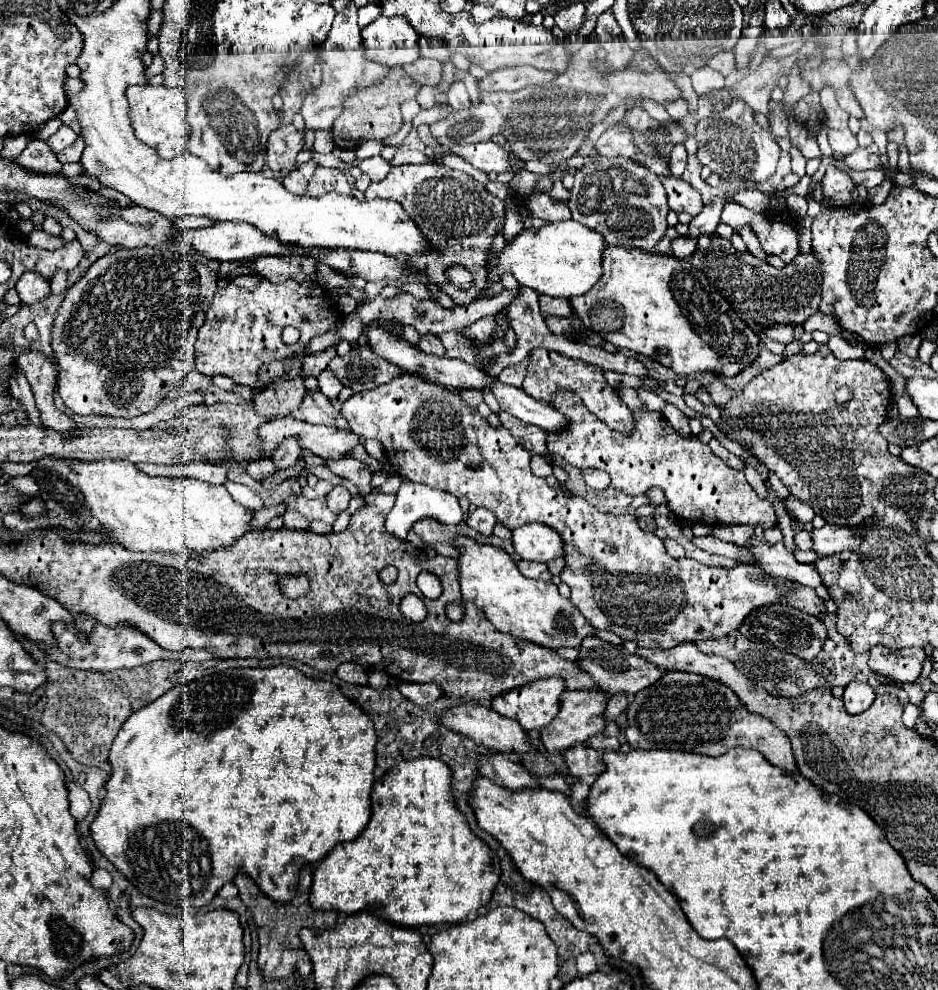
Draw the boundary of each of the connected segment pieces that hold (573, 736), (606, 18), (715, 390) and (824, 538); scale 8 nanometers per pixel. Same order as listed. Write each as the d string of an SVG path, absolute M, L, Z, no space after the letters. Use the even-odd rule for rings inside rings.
M580 690L580 692L564 692L560 698L558 698L558 704L560 704L560 710L558 710L558 716L556 720L552 720L548 726L542 728L540 732L540 742L544 744L544 748L548 752L564 752L568 748L572 748L574 744L578 742L586 742L586 738L594 736L594 734L600 734L606 726L606 720L604 720L604 710L606 710L606 694L600 692L600 690Z
M606 10L604 14L600 14L598 24L596 24L596 38L598 42L606 42L606 40L618 40L622 38L622 30L612 14L612 10Z
M714 380L708 384L708 396L712 400L714 406L724 406L728 400L730 400L730 394L736 394L738 390L734 388L728 388L724 382L720 380Z
M826 524L822 528L814 528L810 532L812 536L812 552L820 554L820 556L828 556L828 554L836 554L842 550L852 550L854 546L858 546L858 536L854 534L852 528L844 528L844 526L834 526L834 524Z

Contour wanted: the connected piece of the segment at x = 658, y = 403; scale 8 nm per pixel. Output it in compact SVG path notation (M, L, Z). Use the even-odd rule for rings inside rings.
M640 388L640 390L638 390L638 396L640 396L640 398L646 402L648 410L662 412L662 410L664 410L664 406L666 406L666 400L664 400L662 396L656 396L656 394L652 394L652 392L644 390L644 388Z

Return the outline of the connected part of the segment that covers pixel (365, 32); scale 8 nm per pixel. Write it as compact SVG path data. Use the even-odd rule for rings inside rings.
M380 16L361 30L364 54L368 60L384 66L402 66L420 58L418 34L406 18Z

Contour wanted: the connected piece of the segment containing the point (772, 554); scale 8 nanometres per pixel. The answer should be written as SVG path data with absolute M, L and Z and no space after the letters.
M756 534L746 544L746 550L752 554L754 566L762 568L770 576L786 578L798 584L804 584L808 588L816 588L822 584L818 578L818 572L812 564L798 564L790 550L784 548L784 544L768 544L764 538L758 538Z

